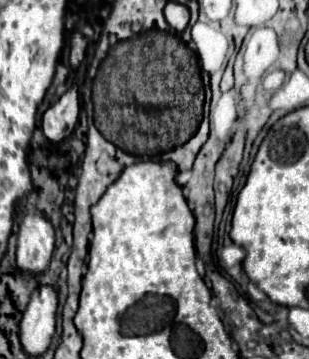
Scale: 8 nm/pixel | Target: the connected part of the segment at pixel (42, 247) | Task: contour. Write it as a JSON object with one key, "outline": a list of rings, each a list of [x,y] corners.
{"outline":[[[23,213],[17,233],[17,265],[23,273],[41,273],[47,269],[55,247],[55,229],[51,221],[39,213]]]}

